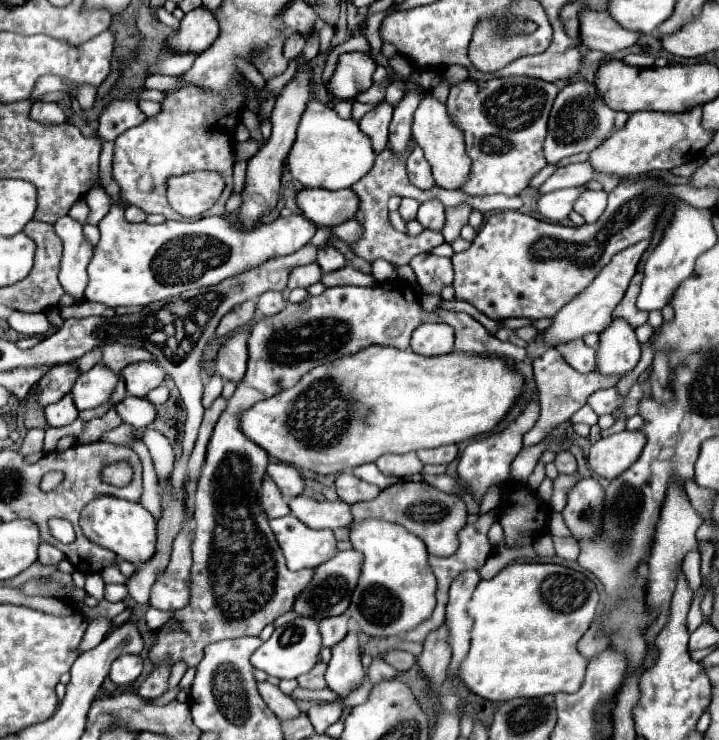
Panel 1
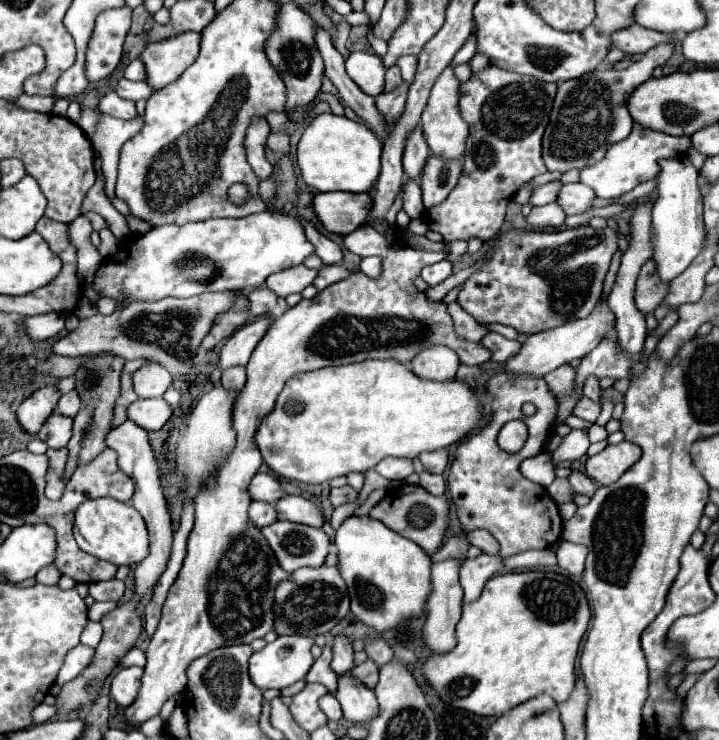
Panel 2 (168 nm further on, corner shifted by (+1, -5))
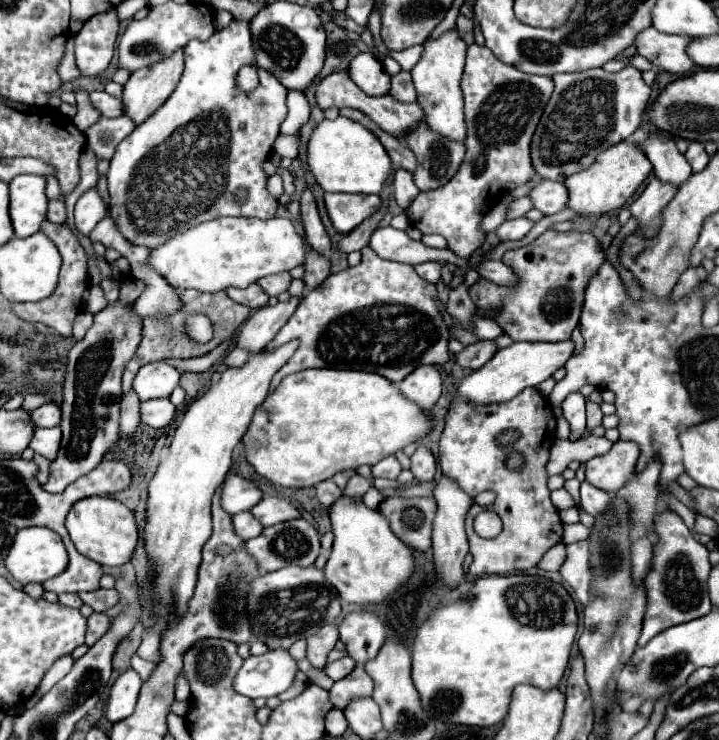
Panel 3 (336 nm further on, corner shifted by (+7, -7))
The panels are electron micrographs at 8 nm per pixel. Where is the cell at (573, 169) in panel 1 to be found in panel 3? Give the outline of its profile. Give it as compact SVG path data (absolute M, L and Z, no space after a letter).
M519 197L515 199L511 205L509 205L509 211L507 211L507 217L509 219L515 219L515 217L523 217L529 209L533 209L533 201L529 197Z

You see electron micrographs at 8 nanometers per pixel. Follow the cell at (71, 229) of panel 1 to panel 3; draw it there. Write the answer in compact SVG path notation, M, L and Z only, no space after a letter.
M89 189L81 195L81 199L75 205L75 227L79 233L89 235L93 227L107 215L107 209L97 195L97 189Z

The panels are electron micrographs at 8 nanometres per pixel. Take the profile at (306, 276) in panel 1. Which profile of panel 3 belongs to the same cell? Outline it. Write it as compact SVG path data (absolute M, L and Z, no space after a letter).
M277 273L277 275L263 277L263 279L259 279L257 283L261 285L261 289L263 289L267 295L277 297L279 293L283 293L283 291L287 291L287 289L289 289L291 281L293 281L293 277L291 277L289 273Z

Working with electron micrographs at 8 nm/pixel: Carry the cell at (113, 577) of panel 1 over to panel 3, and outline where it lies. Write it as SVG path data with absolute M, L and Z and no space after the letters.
M95 589L87 593L79 593L81 601L93 607L93 611L107 611L119 603L119 593L115 589Z

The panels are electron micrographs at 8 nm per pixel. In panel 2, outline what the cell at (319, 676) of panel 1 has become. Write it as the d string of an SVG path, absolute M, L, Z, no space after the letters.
M327 637L327 643L323 647L323 653L321 657L313 663L311 671L307 673L307 683L321 683L325 685L329 691L335 691L337 689L337 675L331 671L329 663L331 663L331 645L333 645L333 639Z

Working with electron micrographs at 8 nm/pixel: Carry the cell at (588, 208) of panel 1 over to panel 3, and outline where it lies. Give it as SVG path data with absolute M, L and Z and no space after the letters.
M547 179L547 181L541 181L535 189L531 189L529 197L533 199L535 209L539 209L543 215L553 215L567 207L569 189L565 187L565 183Z

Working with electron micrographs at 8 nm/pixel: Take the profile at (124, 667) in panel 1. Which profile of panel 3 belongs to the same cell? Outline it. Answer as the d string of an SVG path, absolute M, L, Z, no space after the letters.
M127 669L125 673L121 673L117 677L117 681L113 683L113 687L109 691L107 713L105 713L111 723L117 723L133 713L141 683L143 683L141 677L133 669Z

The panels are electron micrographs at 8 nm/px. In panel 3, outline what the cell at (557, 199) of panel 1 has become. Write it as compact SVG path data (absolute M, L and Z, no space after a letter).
M517 217L517 219L511 219L511 221L505 221L499 229L497 229L497 235L499 235L499 241L517 241L517 239L523 239L531 229L533 229L533 221L529 221L527 217Z

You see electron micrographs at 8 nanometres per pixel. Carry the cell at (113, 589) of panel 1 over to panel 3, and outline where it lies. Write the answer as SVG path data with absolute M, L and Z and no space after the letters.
M91 613L91 615L87 617L85 643L87 643L87 645L93 645L107 629L109 629L109 617L107 617L107 613Z

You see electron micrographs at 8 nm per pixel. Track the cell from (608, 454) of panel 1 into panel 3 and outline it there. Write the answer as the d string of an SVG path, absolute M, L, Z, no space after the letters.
M617 441L609 453L597 455L585 463L587 481L607 493L617 493L633 475L639 447L633 441Z

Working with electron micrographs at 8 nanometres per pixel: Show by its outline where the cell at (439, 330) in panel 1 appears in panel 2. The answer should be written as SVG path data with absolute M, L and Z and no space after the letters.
M433 345L411 361L411 371L429 381L451 381L457 373L459 357L449 347Z

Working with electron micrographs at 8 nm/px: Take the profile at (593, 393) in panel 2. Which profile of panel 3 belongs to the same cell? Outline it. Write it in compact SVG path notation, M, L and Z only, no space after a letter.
M587 399L587 429L591 431L593 427L601 425L601 419L603 419L603 413L601 413L599 405Z

